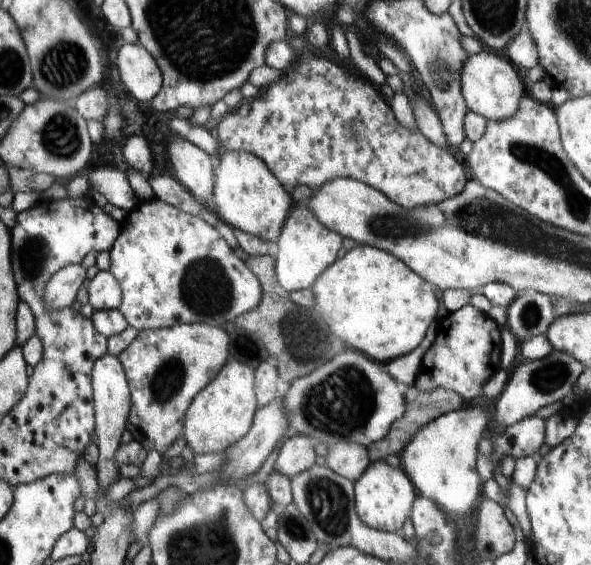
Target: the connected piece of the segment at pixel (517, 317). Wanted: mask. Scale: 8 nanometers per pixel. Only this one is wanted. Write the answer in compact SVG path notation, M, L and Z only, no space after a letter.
M528 289L518 293L507 306L505 330L514 337L518 346L536 335L547 334L550 325L557 319L553 302L554 297Z

